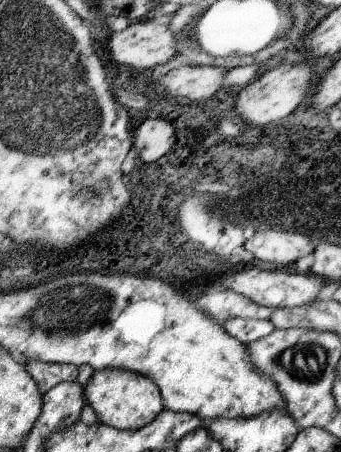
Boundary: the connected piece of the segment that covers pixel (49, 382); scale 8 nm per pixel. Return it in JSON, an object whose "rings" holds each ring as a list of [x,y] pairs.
{"rings":[[[27,361],[23,365],[25,371],[31,375],[35,385],[39,387],[41,397],[59,383],[73,383],[77,379],[77,365],[55,365],[55,363],[41,363],[41,361]]]}

